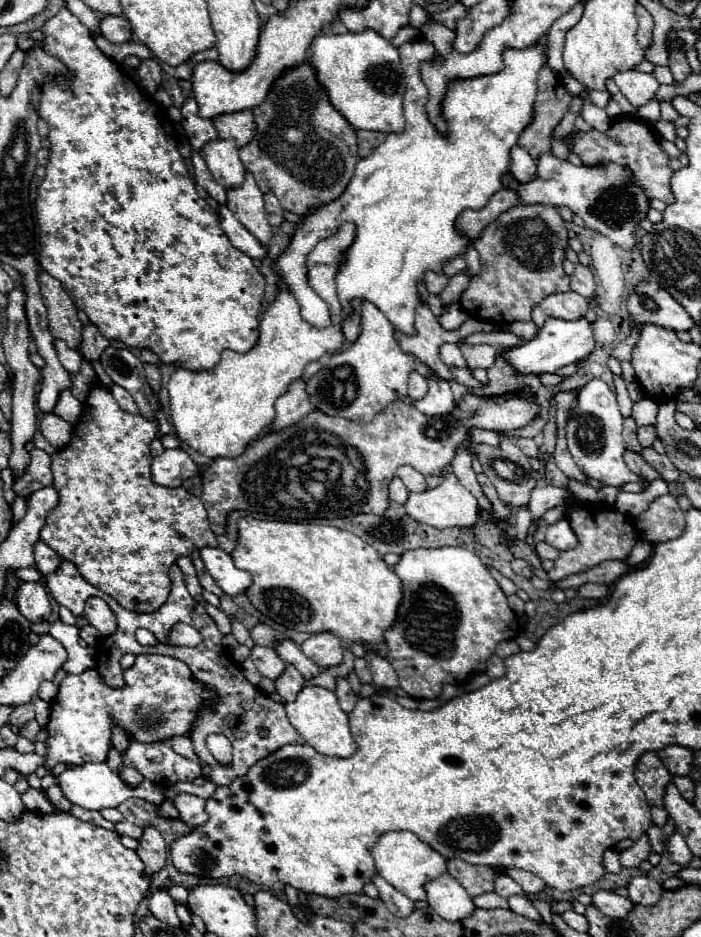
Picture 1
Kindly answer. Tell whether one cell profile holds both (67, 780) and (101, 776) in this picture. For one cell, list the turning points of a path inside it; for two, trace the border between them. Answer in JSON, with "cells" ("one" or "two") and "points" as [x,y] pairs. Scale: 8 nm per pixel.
{"cells":"one","points":[[84,784]]}

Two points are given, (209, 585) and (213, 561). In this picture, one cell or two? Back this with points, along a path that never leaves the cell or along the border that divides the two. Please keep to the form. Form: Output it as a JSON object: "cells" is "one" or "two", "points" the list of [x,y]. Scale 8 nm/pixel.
{"cells":"two","points":[[199,550],[206,571],[222,588],[225,594]]}

